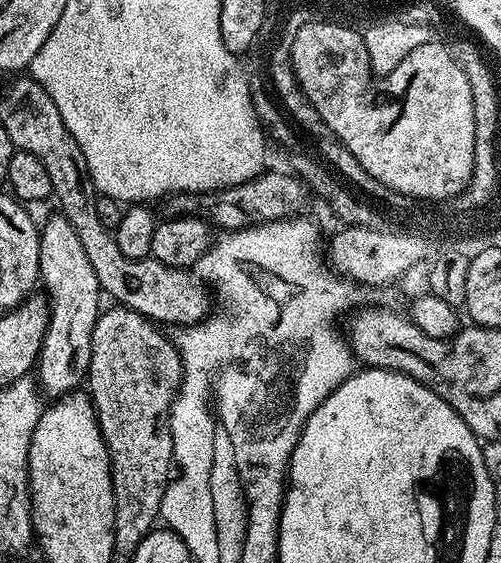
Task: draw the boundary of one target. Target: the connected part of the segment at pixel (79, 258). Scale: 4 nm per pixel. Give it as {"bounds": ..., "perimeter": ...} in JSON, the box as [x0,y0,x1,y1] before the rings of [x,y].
{"bounds":[38,215,102,397],"perimeter":[[[56,215],[40,227],[40,277],[52,298],[52,312],[46,320],[46,337],[38,360],[38,383],[52,397],[67,395],[85,382],[92,352],[92,334],[102,314],[100,282],[78,239],[70,218]]]}

